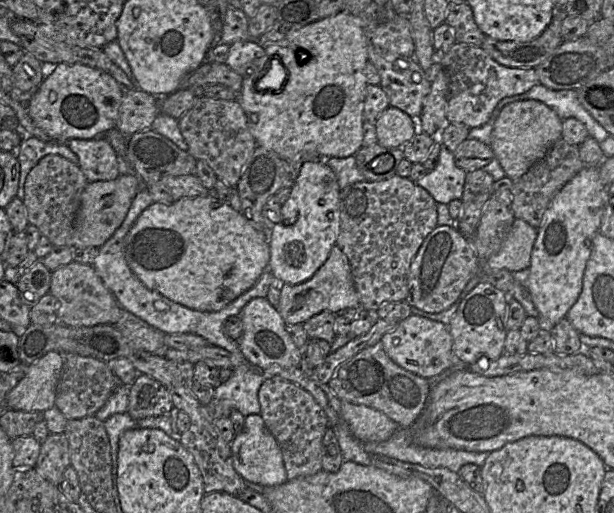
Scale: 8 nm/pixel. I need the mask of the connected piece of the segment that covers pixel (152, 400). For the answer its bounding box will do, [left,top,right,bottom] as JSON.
[128,374,178,419]

